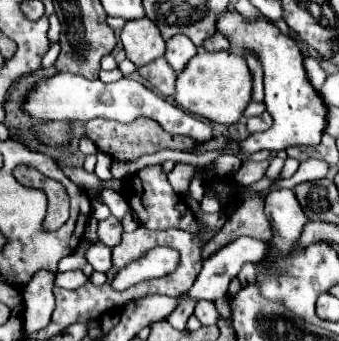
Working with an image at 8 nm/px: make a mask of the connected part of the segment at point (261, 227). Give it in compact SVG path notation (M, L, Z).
M250 192L244 195L236 211L228 217L224 227L214 235L212 241L208 241L202 249L204 259L210 257L214 251L224 247L226 243L238 239L240 235L256 237L266 243L274 239L274 231L270 229L270 222L264 214L264 201L258 192Z

